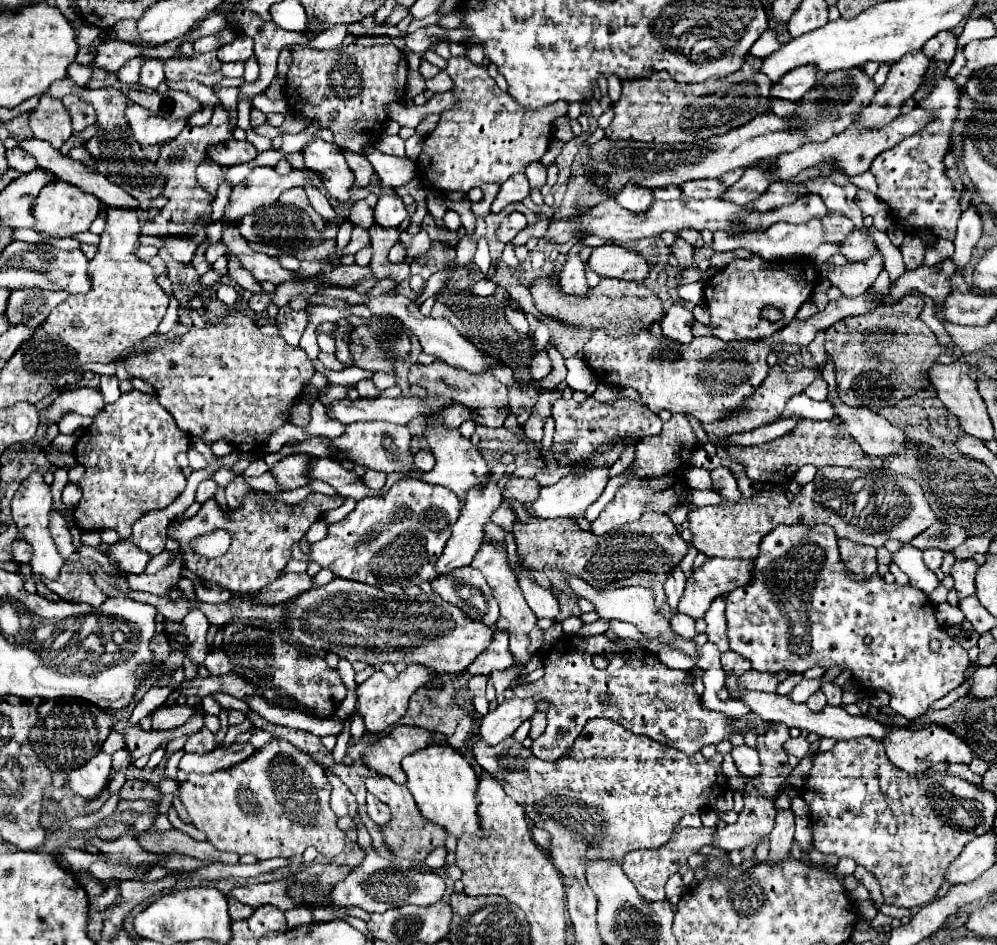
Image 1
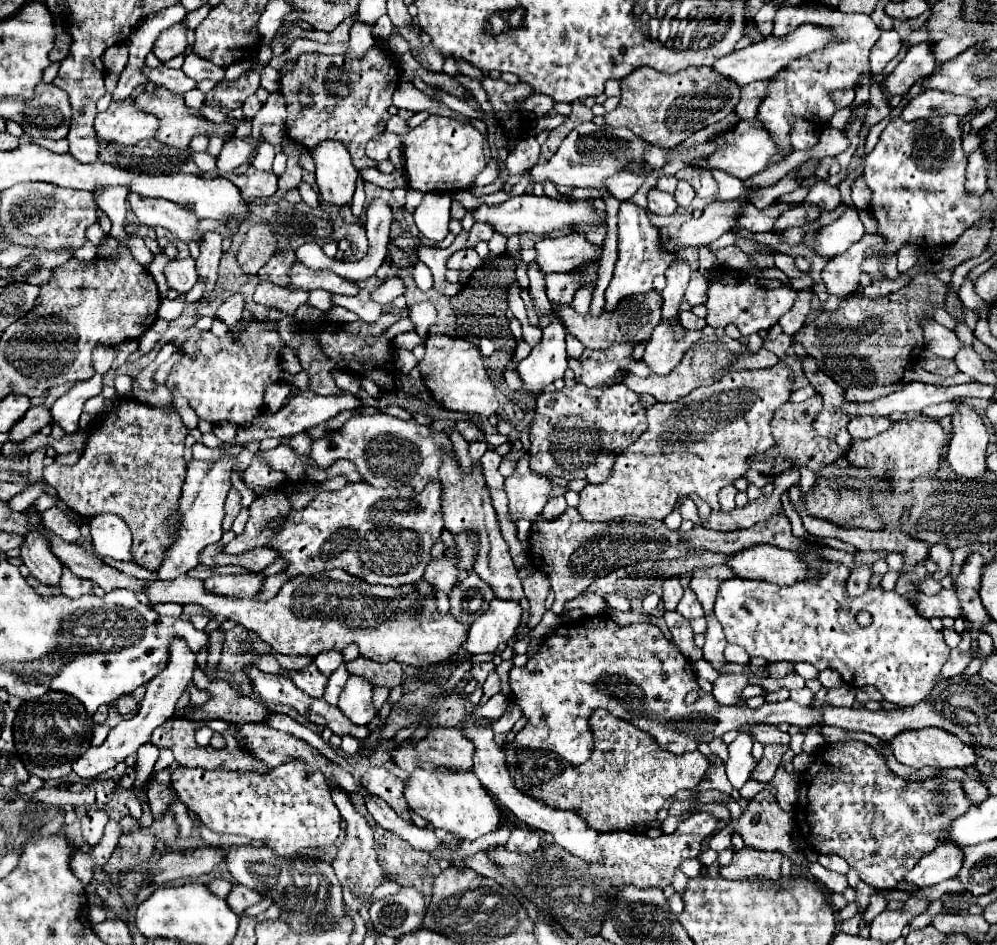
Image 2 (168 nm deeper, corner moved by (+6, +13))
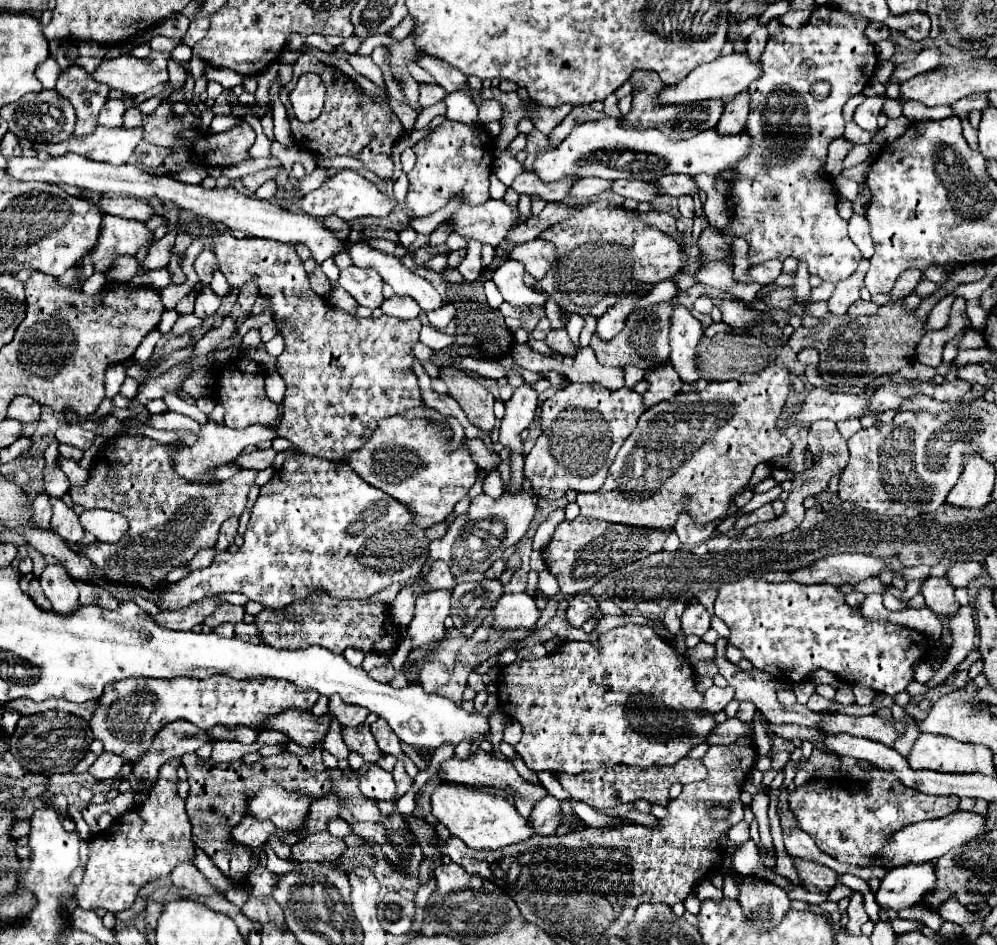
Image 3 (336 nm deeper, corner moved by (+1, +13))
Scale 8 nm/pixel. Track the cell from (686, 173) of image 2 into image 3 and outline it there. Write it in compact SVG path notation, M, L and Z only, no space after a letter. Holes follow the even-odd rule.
M667 175L667 177L661 177L657 181L657 185L659 185L659 189L663 189L663 193L667 193L671 197L699 193L699 187L691 175Z

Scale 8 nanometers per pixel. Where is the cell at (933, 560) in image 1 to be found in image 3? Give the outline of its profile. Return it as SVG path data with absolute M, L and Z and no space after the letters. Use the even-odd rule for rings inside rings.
M955 561L951 563L951 569L947 573L949 583L953 583L955 587L967 587L969 581L973 577L977 577L981 573L981 565L979 563L971 563L971 561Z

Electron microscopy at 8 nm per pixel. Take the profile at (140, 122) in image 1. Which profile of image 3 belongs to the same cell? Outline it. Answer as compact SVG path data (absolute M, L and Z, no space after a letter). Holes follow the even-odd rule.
M99 125L97 131L91 137L79 137L71 135L67 141L57 145L45 145L34 143L33 148L23 148L22 155L33 157L40 150L47 151L49 155L63 155L63 153L79 153L93 161L107 161L113 165L127 163L133 157L133 151L137 143L143 139L143 129L127 129L127 127L105 127Z

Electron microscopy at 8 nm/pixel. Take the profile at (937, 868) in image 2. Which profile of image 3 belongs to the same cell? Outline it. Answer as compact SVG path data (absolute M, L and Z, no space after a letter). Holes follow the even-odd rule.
M933 861L925 863L907 863L895 869L889 869L887 877L881 881L881 887L875 895L879 907L889 907L901 911L919 903L931 889L937 885L937 869Z

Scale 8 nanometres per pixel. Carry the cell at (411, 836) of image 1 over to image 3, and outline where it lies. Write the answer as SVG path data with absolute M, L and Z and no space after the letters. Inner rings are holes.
M371 765L369 771L363 773L359 789L365 797L377 799L377 801L391 801L397 795L397 783L393 775L379 765Z

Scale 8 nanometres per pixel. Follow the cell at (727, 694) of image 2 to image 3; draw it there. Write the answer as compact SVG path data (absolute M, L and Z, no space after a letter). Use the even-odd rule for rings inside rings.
M713 685L711 689L705 691L705 701L703 701L703 711L709 713L719 713L727 707L727 703L733 699L735 689L731 689L731 685L727 687L717 687Z

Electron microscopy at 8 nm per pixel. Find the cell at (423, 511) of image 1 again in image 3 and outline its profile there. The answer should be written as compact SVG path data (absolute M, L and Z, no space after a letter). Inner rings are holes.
M287 451L285 465L261 487L243 535L245 543L235 553L219 551L209 567L191 571L185 579L167 585L167 593L163 593L159 607L181 609L203 597L229 591L245 593L251 601L271 609L283 609L315 589L325 589L333 597L369 599L393 583L405 585L421 577L431 543L425 533L427 529L415 523L415 515L407 505L389 497L381 489L367 485L345 461L337 465L327 459Z

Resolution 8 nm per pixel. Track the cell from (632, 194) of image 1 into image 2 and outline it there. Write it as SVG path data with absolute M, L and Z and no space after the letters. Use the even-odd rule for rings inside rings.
M622 201L620 211L618 211L618 261L614 267L614 277L606 289L604 309L614 311L614 307L622 299L650 291L654 277L664 273L672 261L674 261L674 257L660 249L660 233L650 223L648 213L644 209L632 205L630 201Z

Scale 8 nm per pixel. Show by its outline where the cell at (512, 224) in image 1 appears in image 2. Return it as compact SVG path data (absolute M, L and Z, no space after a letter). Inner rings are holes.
M474 223L470 233L468 233L468 241L466 241L466 249L474 249L478 241L490 241L494 235L494 229L486 223Z

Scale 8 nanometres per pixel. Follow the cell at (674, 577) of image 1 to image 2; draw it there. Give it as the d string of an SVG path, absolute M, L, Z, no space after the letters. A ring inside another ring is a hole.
M676 577L666 579L662 589L664 589L664 593L662 593L664 609L666 609L666 611L674 611L676 605L678 605L678 601L680 601L680 597L682 597L682 591L684 591L682 585L680 585L680 579L676 579Z

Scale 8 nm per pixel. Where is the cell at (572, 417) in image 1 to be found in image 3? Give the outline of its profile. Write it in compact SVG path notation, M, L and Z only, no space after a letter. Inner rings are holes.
M569 383L543 401L537 419L543 433L531 453L525 455L523 471L535 493L555 501L569 489L597 491L605 483L619 447L635 431L641 413L645 413L643 397L625 386L611 391L601 385Z

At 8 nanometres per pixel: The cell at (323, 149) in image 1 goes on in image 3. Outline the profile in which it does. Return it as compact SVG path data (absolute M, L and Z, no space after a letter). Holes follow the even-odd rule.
M343 169L343 171L337 171L333 177L329 177L319 189L307 193L303 197L303 201L301 201L301 207L303 207L305 213L309 213L309 215L313 215L317 219L335 215L335 217L339 217L343 221L351 221L351 219L365 217L365 215L385 217L385 215L389 215L395 209L395 201L385 197L371 181L367 181L357 171Z

